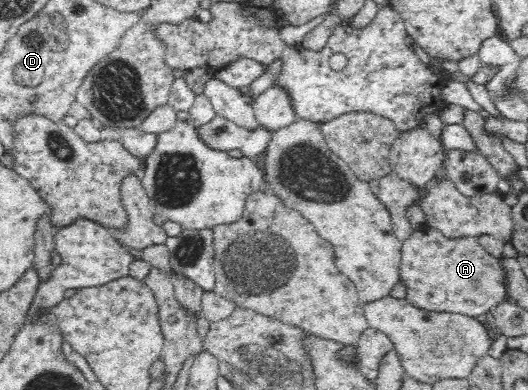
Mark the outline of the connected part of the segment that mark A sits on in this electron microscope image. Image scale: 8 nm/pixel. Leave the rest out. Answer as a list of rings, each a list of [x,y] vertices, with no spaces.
[[[437,230],[415,231],[401,247],[399,280],[406,286],[405,300],[424,311],[458,313],[477,317],[488,313],[508,299],[505,271],[501,265],[501,259],[488,254],[477,242],[477,238],[472,236],[453,240],[444,237],[444,234]]]

